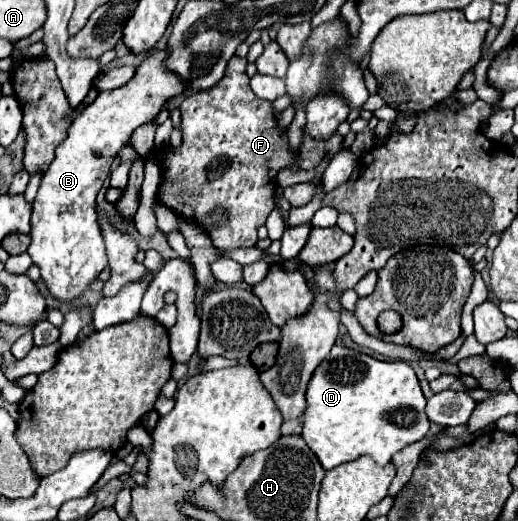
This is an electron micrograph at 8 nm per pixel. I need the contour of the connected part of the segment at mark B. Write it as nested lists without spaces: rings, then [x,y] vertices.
[[[167,51],[151,53],[137,67],[129,85],[99,93],[97,99],[75,117],[67,139],[57,147],[55,159],[41,179],[31,213],[33,241],[27,253],[41,269],[41,279],[51,297],[61,303],[79,299],[107,265],[107,249],[95,211],[95,197],[111,173],[113,159],[137,127],[155,119],[163,105],[181,95],[187,87],[185,81],[179,81],[179,77],[167,69],[165,57],[169,57]]]

